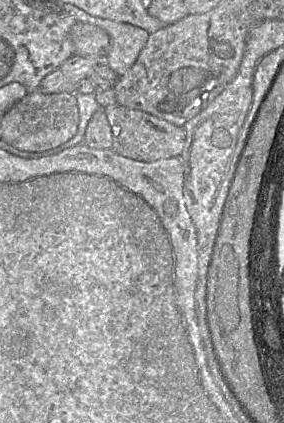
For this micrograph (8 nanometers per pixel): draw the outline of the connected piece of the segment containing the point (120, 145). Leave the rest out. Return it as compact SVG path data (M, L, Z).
M118 104L110 105L102 110L112 130L112 149L119 155L141 162L154 162L181 155L186 138L183 127Z

